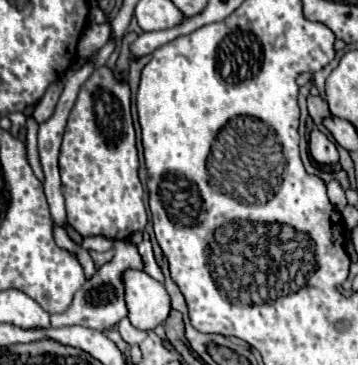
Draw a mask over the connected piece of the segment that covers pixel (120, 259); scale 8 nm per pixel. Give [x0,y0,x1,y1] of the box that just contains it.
[52,241,142,331]

